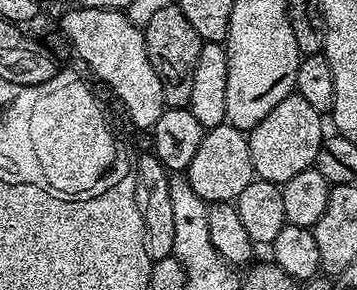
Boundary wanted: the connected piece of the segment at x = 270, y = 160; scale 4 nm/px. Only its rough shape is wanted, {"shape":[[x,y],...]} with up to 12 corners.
{"shape":[[297,93],[249,132],[257,178],[315,166],[323,116]]}

